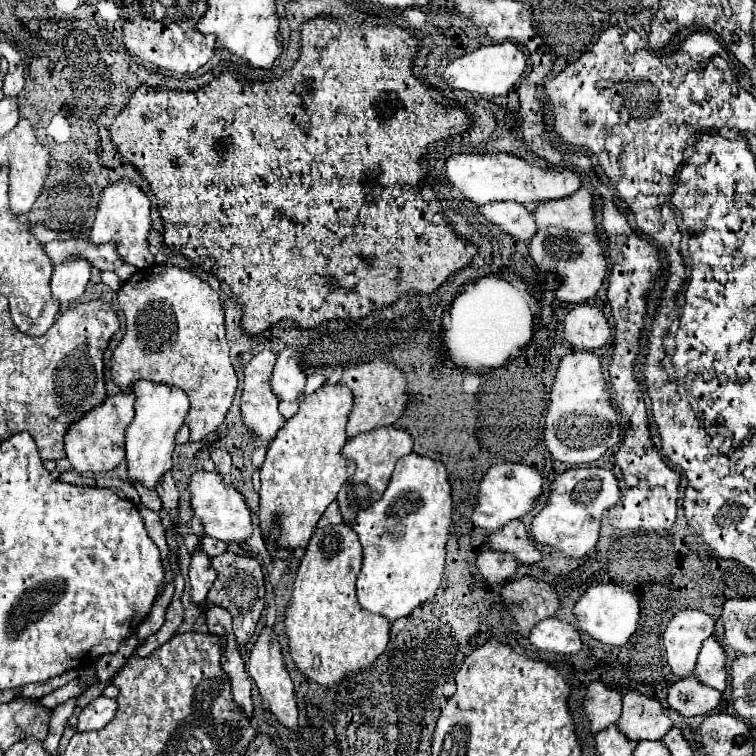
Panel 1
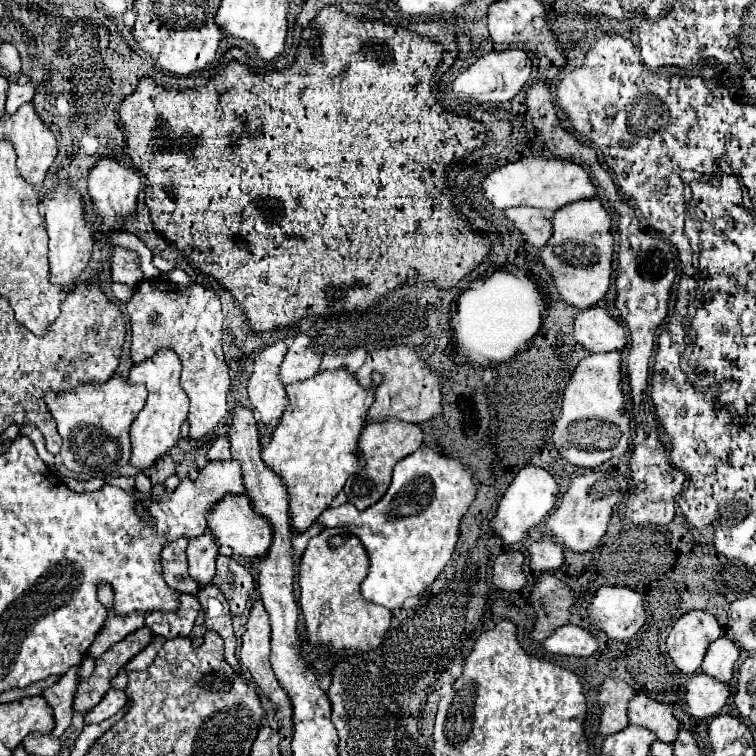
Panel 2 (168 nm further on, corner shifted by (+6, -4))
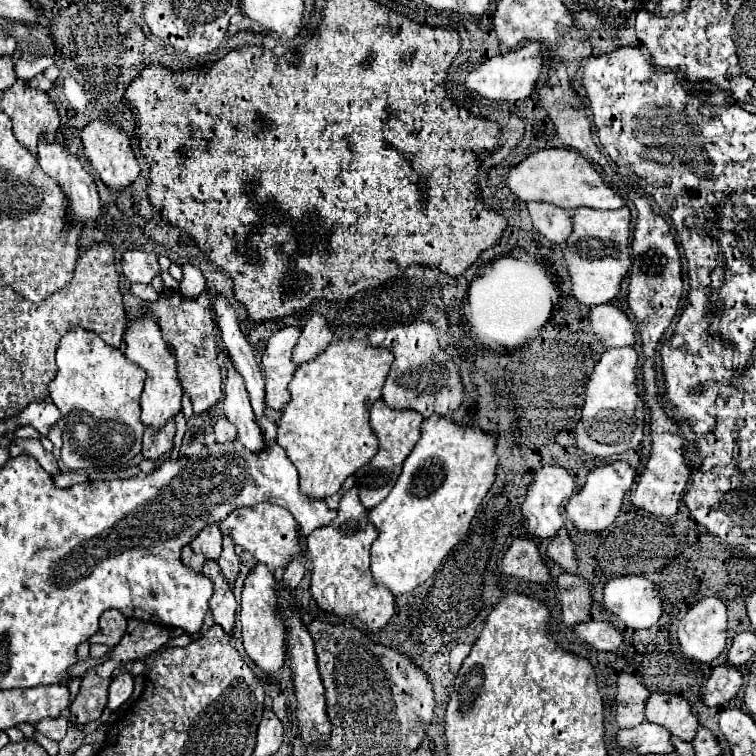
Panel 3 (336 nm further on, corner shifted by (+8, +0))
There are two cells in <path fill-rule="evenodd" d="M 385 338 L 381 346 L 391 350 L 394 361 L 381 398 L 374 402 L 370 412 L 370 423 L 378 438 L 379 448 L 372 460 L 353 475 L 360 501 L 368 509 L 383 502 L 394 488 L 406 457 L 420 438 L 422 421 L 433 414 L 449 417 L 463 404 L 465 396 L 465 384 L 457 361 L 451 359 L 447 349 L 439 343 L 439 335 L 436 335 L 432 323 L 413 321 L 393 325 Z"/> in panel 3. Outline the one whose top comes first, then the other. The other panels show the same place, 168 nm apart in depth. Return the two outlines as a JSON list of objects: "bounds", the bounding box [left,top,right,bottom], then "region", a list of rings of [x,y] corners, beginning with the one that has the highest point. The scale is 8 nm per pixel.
[{"bounds":[381,321,465,417],"region":[[[413,321],[401,325],[393,325],[388,329],[386,339],[381,343],[394,354],[394,361],[384,383],[381,398],[387,406],[396,410],[416,410],[422,417],[433,414],[449,417],[463,404],[465,384],[461,378],[457,361],[451,359],[447,349],[439,343],[432,323]]]},{"bounds":[353,398,425,509],"region":[[[382,398],[376,400],[374,405],[372,405],[370,418],[370,423],[378,438],[378,452],[370,462],[364,464],[353,475],[356,483],[355,486],[359,488],[360,501],[368,509],[374,508],[380,502],[383,502],[390,490],[394,488],[394,484],[396,484],[403,470],[406,457],[412,452],[414,445],[416,445],[420,438],[421,424],[425,420],[422,414],[419,414],[416,410],[396,410],[391,406],[387,406]]]}]

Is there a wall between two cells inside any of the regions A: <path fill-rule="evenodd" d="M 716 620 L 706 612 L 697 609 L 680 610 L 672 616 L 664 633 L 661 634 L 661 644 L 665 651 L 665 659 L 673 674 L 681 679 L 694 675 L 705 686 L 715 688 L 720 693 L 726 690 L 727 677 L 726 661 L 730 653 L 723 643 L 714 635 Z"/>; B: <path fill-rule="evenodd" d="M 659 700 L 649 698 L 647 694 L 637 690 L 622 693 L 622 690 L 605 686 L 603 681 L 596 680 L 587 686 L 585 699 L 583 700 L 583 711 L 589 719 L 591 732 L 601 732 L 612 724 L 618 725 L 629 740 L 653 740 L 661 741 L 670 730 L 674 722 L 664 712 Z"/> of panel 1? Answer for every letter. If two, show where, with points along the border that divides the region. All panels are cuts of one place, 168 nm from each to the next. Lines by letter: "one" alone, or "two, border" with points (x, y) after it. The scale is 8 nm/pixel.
A: two, border (712, 635), (702, 643), (699, 649), (692, 671), (693, 674)
B: two, border (623, 693), (621, 697), (621, 712), (615, 721), (616, 724)

